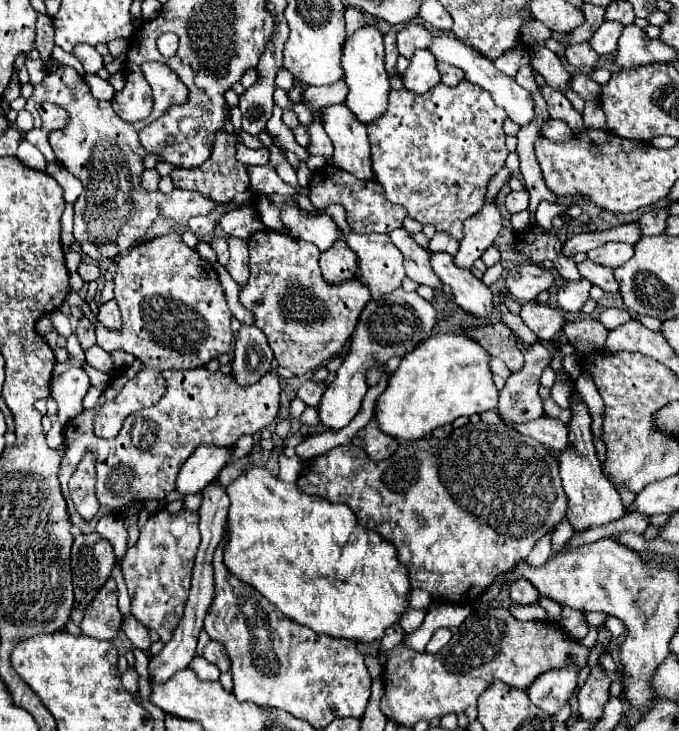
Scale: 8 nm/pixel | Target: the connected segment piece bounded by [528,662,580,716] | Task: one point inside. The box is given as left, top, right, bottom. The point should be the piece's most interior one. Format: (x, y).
(551, 690)

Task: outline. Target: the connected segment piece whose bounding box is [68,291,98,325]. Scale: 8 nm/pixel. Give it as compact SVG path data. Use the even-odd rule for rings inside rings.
M70 291L68 294L68 304L71 307L77 306L82 309L84 315L89 319L92 320L92 323L95 325L97 323L96 316L91 312L89 305L83 300L77 292Z

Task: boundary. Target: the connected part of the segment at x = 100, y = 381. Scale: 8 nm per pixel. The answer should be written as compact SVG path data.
M84 362L84 364L82 364L82 368L84 368L84 372L88 374L88 378L90 378L90 384L92 384L94 388L98 388L100 392L102 392L102 390L106 390L106 386L108 386L108 380L110 380L110 376L108 376L106 372L100 372L100 370L92 368L88 362Z

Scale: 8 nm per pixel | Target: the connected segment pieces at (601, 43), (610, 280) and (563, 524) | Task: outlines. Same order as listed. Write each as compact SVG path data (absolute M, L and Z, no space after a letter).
M604 22L594 36L590 38L590 46L598 56L612 54L618 44L618 34L622 34L622 26L616 26L616 22Z
M584 260L584 262L578 264L578 270L580 270L580 274L586 280L590 280L596 286L600 286L604 292L618 292L618 282L614 278L614 270L612 268L598 266L596 262Z
M562 518L562 520L556 524L556 528L552 530L552 538L550 538L550 542L552 542L552 550L554 550L554 552L562 550L562 546L572 538L572 534L574 534L574 532L570 530L566 518Z

